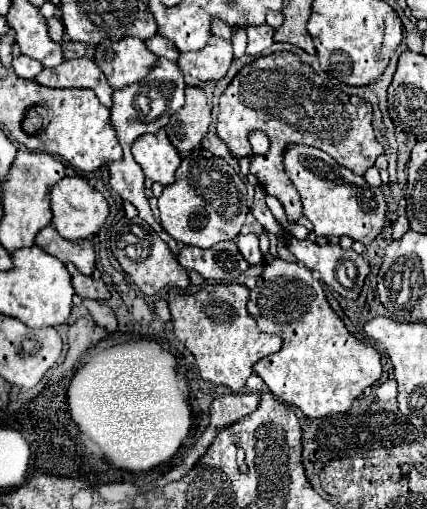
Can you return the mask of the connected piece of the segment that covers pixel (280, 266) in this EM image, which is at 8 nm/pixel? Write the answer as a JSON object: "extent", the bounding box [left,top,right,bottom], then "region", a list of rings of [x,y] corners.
{"extent":[247,258,383,418],"region":[[[277,258],[271,264],[267,264],[263,274],[257,278],[257,286],[251,292],[247,308],[255,316],[261,332],[285,336],[283,348],[277,354],[263,358],[261,362],[255,364],[257,376],[263,378],[273,396],[277,396],[281,402],[297,406],[307,418],[321,418],[329,414],[349,412],[353,402],[365,392],[365,388],[373,386],[381,378],[383,372],[381,354],[375,348],[359,342],[345,328],[343,320],[327,304],[319,280],[315,280],[311,270],[305,268],[301,262],[285,262]]]}

